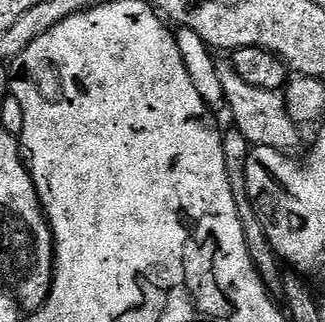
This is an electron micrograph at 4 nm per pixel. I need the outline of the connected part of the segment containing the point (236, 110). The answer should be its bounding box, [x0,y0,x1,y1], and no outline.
[217,61,302,152]

